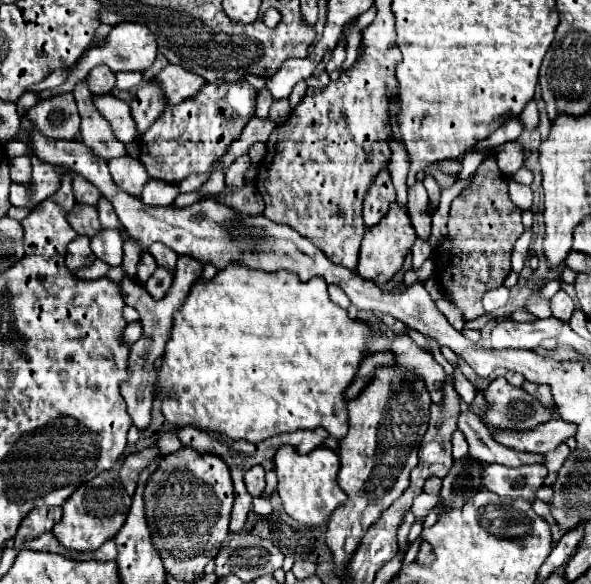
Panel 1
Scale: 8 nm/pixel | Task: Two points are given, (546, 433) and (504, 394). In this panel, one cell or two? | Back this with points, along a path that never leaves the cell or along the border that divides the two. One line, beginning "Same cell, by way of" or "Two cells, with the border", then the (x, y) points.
Two cells, with the border (490, 428), (509, 429), (510, 432), (523, 432), (524, 430), (531, 430), (532, 428), (539, 426), (540, 424), (549, 422), (555, 415)

